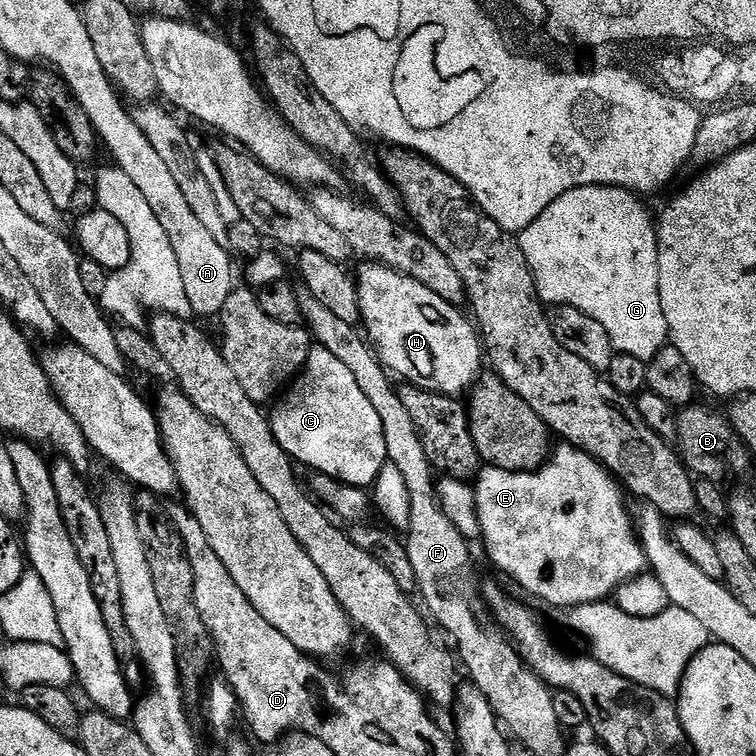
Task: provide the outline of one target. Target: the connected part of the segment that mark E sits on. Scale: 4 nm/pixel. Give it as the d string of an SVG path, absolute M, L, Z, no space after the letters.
M567 442L559 446L551 449L548 459L535 472L481 467L474 480L474 491L482 544L488 547L489 558L518 587L556 608L567 610L580 604L607 601L626 581L636 579L645 571L646 561L633 517L628 517L624 509L617 481L592 456Z

